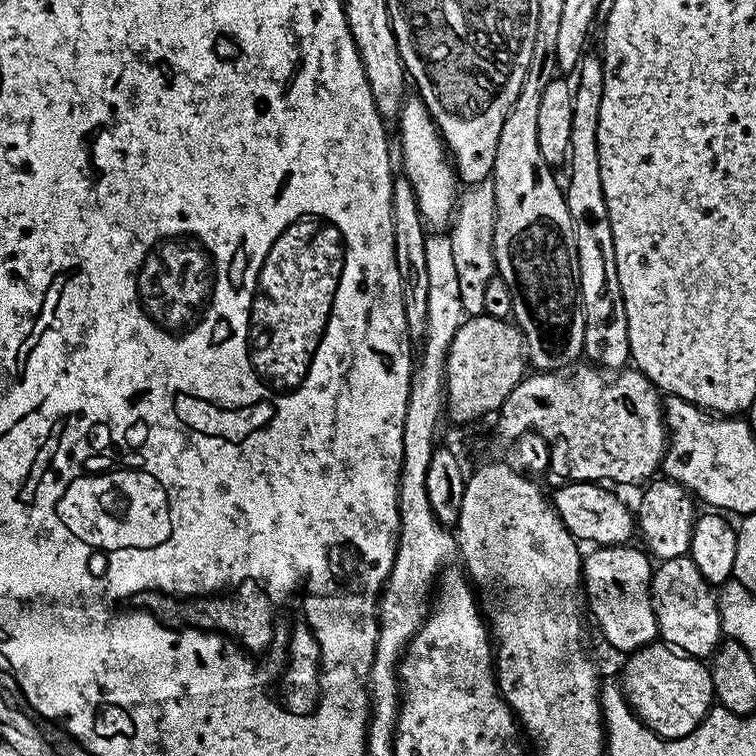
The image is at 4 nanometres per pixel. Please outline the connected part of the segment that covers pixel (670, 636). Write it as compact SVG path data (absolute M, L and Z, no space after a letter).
M691 555L659 561L652 574L652 609L659 639L686 656L711 657L720 647L724 632L720 602L712 592L713 585L700 573Z

